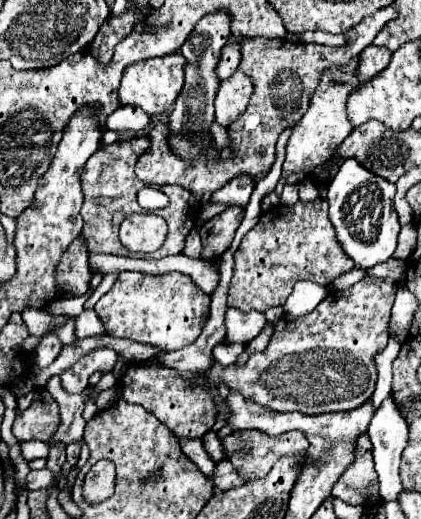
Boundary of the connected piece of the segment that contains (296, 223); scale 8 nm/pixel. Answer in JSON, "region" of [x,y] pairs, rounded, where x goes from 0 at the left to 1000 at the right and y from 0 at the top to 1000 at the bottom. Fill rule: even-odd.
{"region":[[[774,385],[703,389],[698,397],[641,401],[637,408],[627,408],[618,416],[613,432],[575,459],[575,470],[561,486],[556,532],[546,539],[542,590],[565,593],[575,601],[589,601],[599,593],[632,601],[646,590],[670,590],[708,539],[741,539],[760,551],[784,551],[808,528],[822,528],[836,516],[841,516],[841,509],[836,509],[836,501],[827,501],[827,493],[817,493],[808,466],[798,462],[789,428],[779,424],[779,389]]]}

